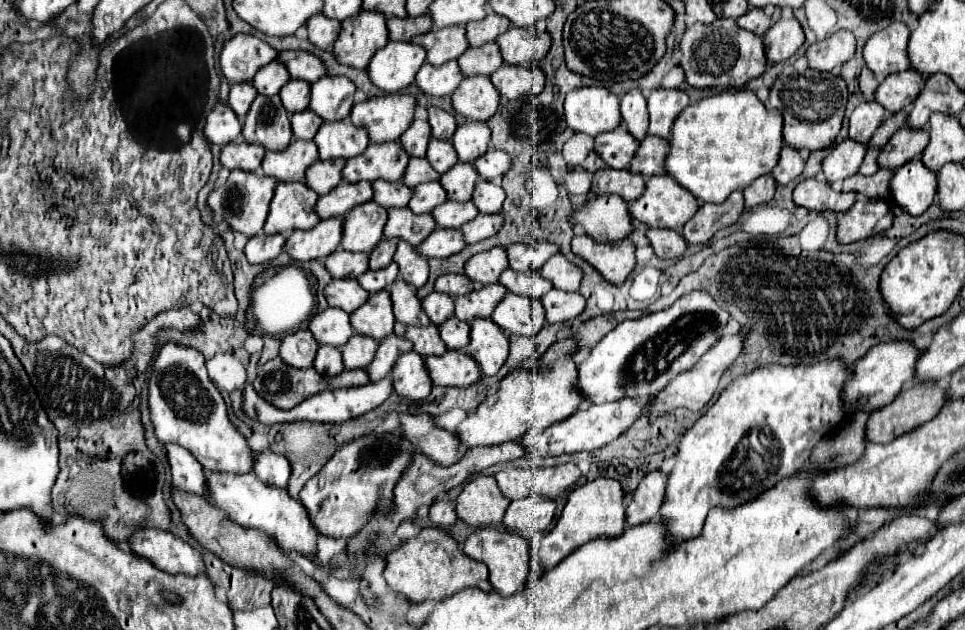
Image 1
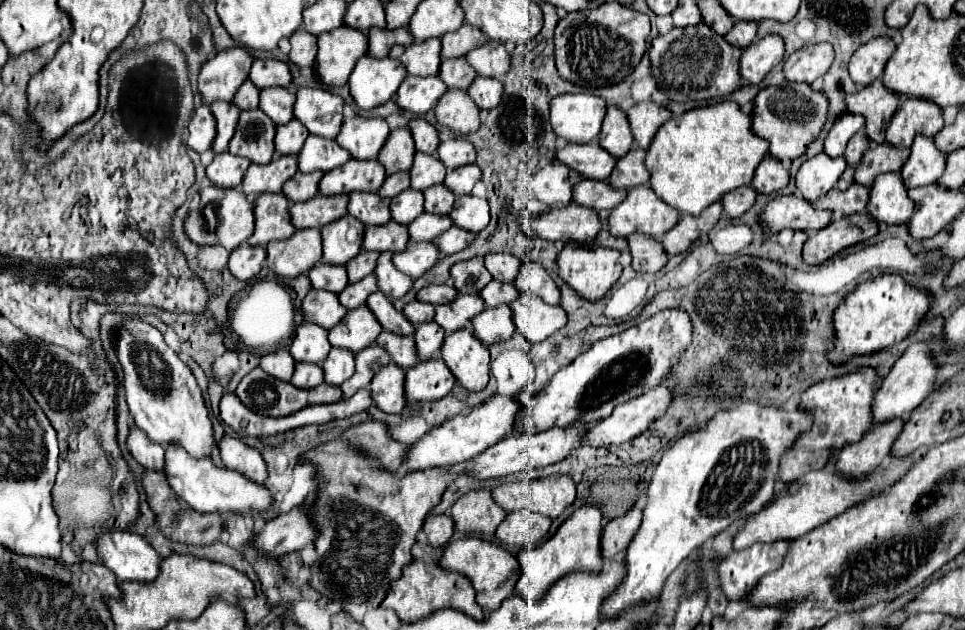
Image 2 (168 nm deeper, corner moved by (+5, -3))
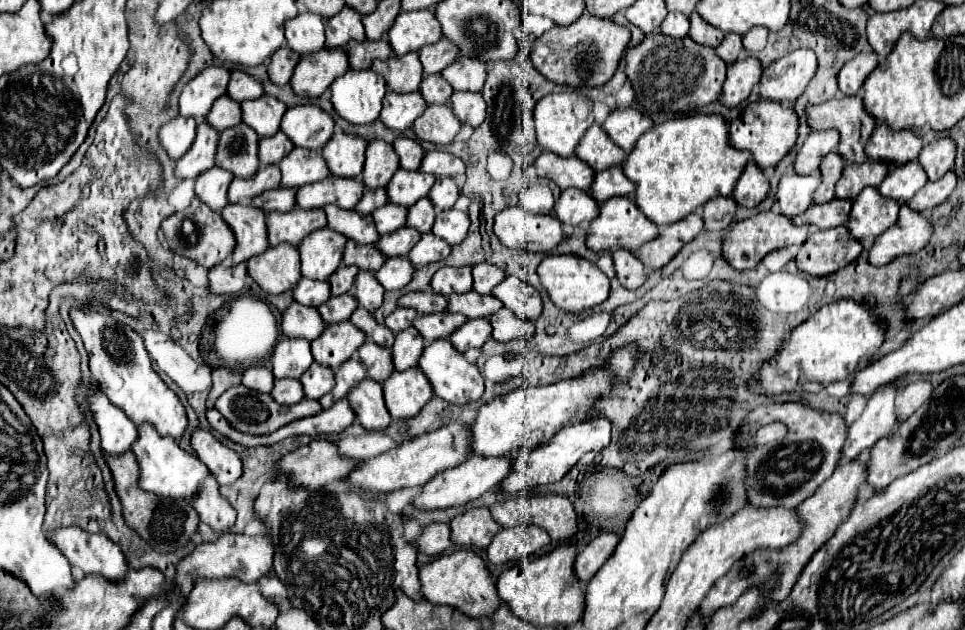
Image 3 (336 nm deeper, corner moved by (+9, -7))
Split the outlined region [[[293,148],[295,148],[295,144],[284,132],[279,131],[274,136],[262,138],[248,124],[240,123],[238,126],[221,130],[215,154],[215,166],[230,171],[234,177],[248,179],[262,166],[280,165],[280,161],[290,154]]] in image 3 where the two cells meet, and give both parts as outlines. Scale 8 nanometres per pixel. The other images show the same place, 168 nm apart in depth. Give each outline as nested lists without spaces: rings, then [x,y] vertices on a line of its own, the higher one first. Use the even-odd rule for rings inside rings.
[[[245,123],[221,130],[218,149],[215,154],[215,166],[230,171],[237,178],[248,179],[252,177],[262,167],[258,158],[259,141],[260,136],[258,136],[257,132]]]
[[[279,131],[274,136],[260,137],[259,162],[261,166],[280,165],[280,161],[290,154],[293,148],[295,144],[284,132]]]

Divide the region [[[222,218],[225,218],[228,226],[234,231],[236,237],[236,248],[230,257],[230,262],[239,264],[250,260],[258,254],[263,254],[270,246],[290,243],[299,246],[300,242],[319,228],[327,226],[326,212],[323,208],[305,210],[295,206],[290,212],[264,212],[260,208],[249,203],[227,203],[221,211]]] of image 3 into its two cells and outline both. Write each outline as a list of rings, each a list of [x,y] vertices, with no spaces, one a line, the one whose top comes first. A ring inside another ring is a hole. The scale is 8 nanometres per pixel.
[[[228,202],[221,214],[236,237],[236,248],[230,262],[234,264],[245,262],[258,254],[263,254],[270,247],[266,225],[267,212],[253,206],[252,202]]]
[[[295,206],[290,212],[268,212],[266,225],[270,246],[283,243],[299,246],[307,236],[327,226],[326,212],[323,208],[305,210]]]

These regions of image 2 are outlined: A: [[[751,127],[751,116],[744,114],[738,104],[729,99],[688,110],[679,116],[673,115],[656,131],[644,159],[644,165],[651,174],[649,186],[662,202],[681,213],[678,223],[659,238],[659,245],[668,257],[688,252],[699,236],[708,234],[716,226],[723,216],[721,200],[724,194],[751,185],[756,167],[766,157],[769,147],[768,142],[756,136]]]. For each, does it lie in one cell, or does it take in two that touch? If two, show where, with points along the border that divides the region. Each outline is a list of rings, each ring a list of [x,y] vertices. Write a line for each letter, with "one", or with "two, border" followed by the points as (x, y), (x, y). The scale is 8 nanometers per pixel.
A: two, border (720, 202), (714, 201), (710, 203), (696, 215), (687, 213), (681, 215)

